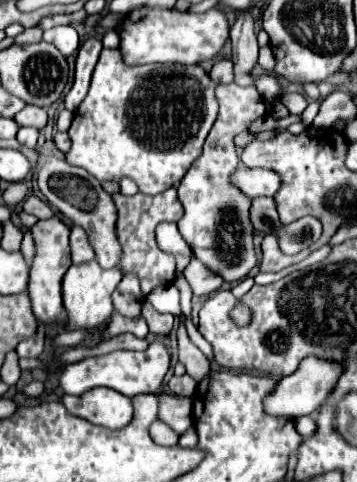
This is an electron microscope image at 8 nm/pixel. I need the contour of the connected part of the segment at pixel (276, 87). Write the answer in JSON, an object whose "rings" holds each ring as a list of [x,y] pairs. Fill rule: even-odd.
{"rings":[[[260,75],[259,78],[253,78],[253,84],[266,101],[276,99],[278,93],[282,91],[282,85],[278,83],[278,79],[274,75]]]}

